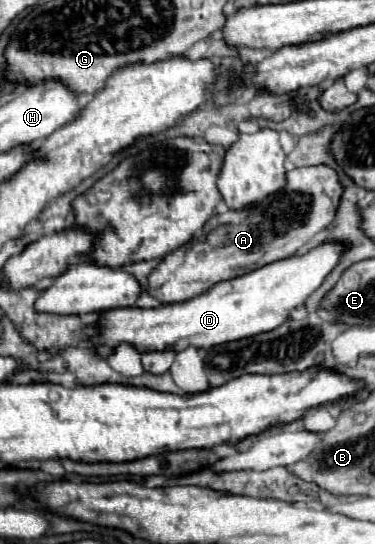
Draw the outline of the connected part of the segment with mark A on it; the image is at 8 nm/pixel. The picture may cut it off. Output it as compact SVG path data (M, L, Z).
M325 165L287 171L285 179L287 179L285 187L277 193L271 193L263 201L259 201L251 207L245 207L245 209L237 209L237 211L229 209L225 213L213 215L207 221L203 235L193 237L189 243L167 253L157 263L157 267L147 275L147 293L151 297L159 299L161 303L179 303L179 301L187 301L187 299L193 299L193 297L205 293L209 287L213 287L219 281L235 279L235 277L241 277L255 269L261 269L269 263L293 257L313 235L317 235L321 229L325 229L333 221L343 187L337 179L337 173Z

